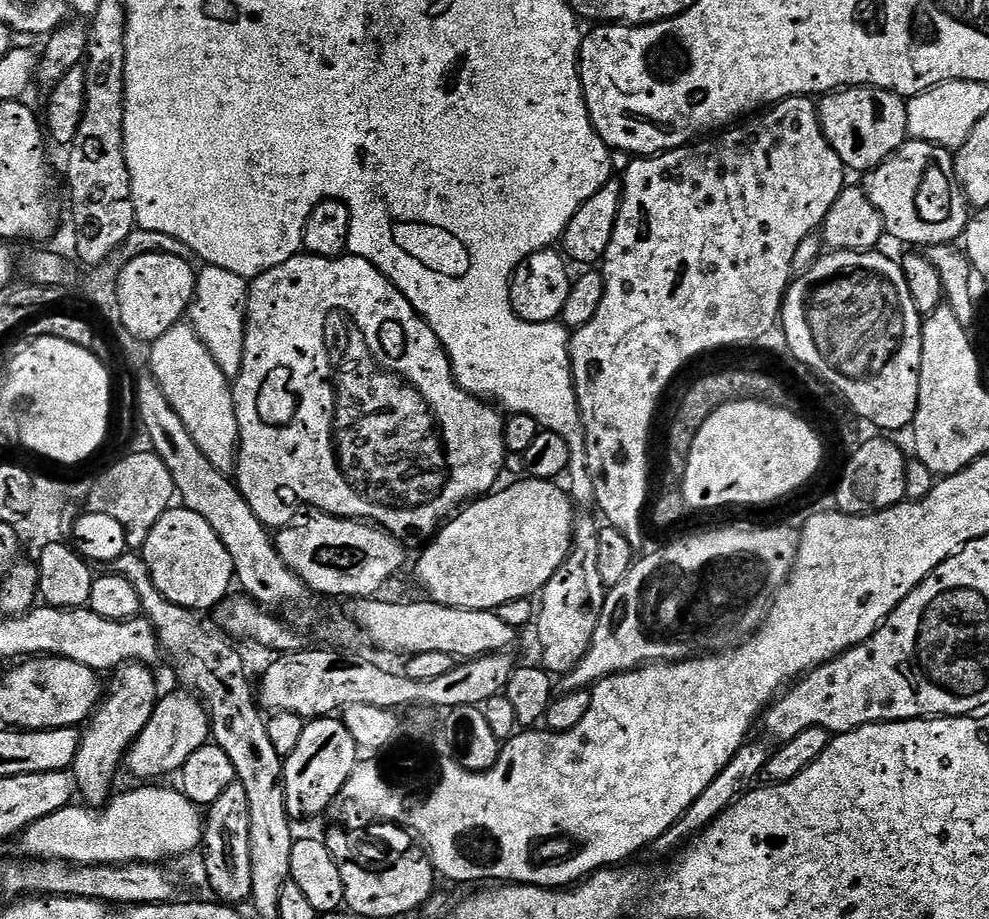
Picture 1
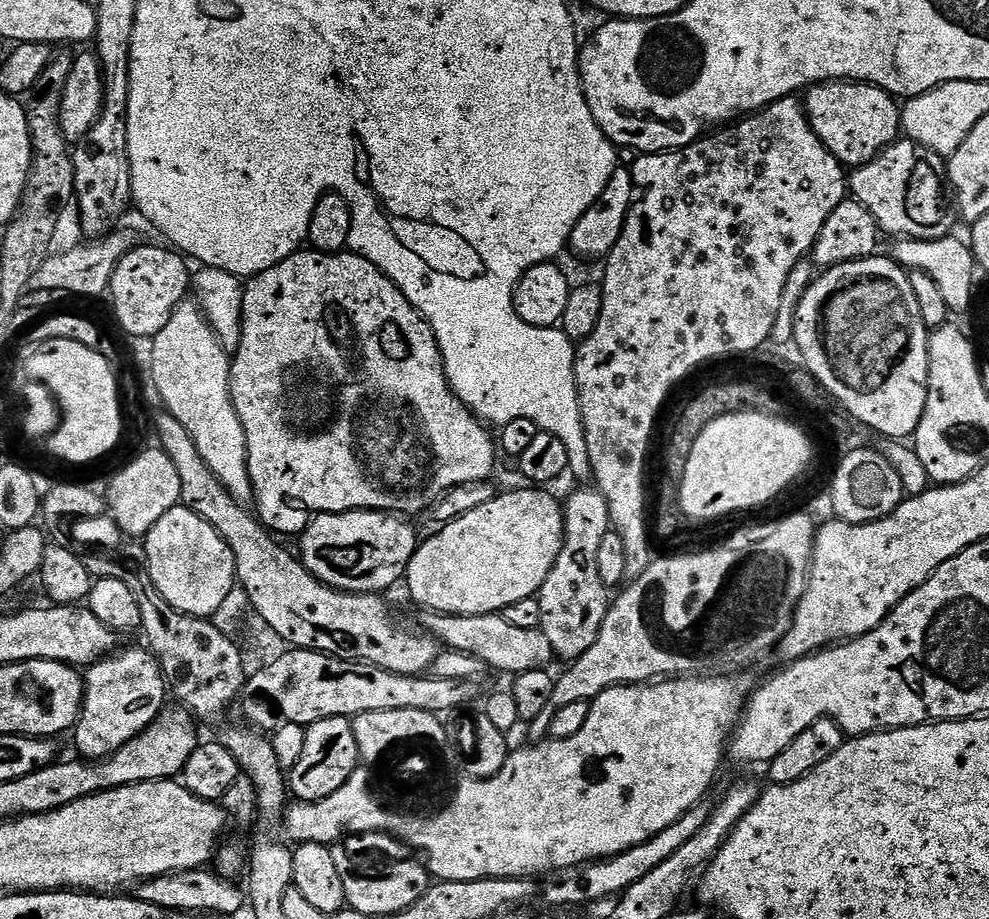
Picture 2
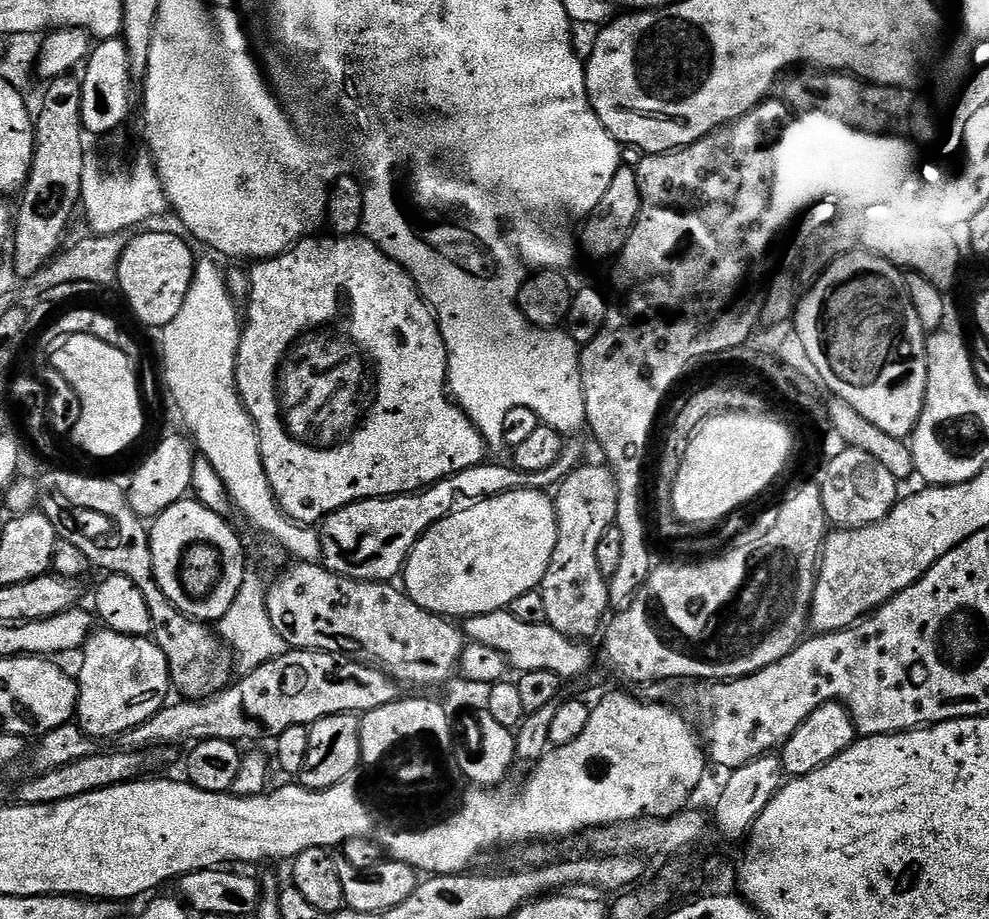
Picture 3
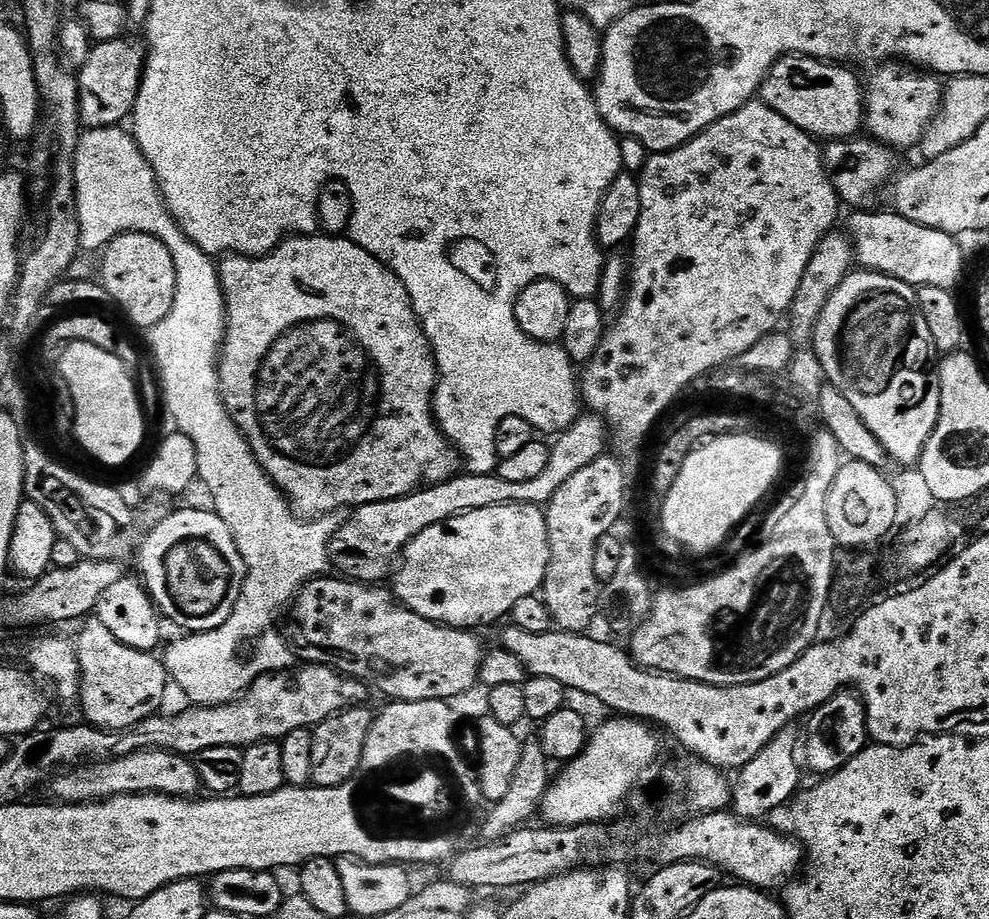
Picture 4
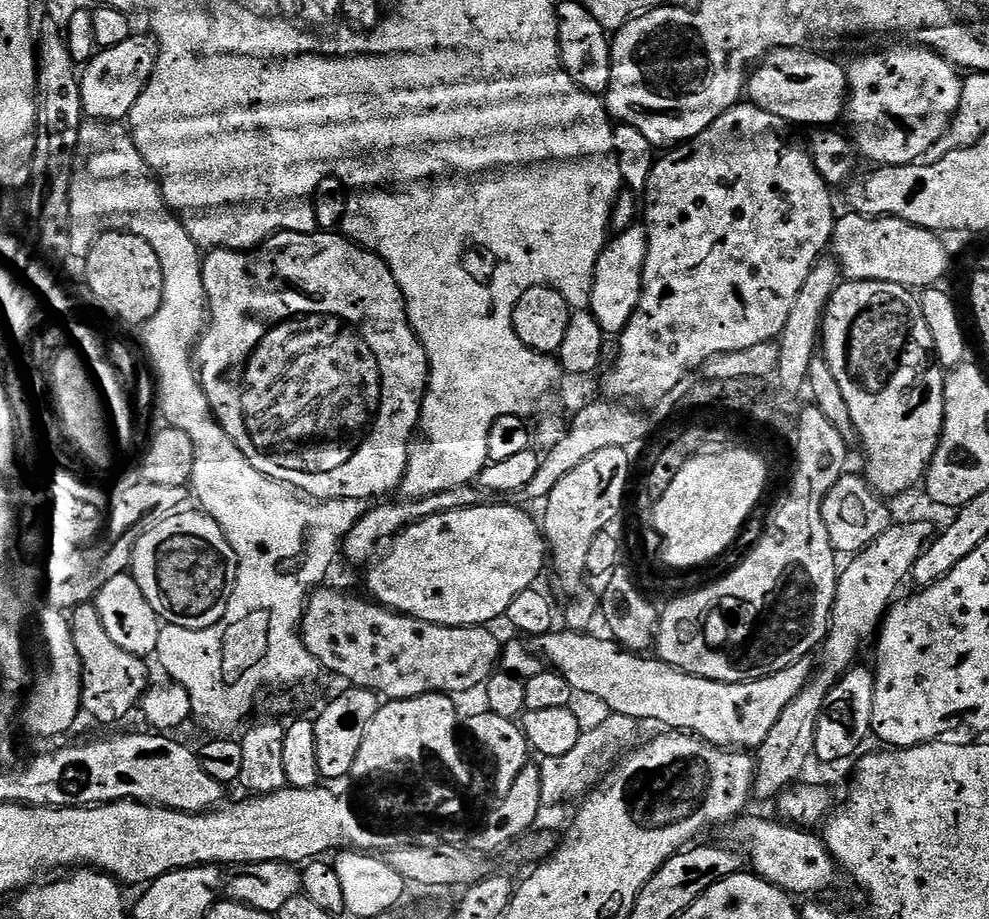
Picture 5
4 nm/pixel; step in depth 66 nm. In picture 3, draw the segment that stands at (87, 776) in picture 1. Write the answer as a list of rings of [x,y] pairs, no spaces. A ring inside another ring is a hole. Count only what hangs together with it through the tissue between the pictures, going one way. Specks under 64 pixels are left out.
[[[96,630],[84,644],[83,656],[84,661],[80,664],[80,676],[78,672],[80,697],[76,703],[75,719],[87,736],[100,742],[103,742],[107,736],[109,738],[120,736],[123,732],[129,732],[134,726],[146,722],[154,714],[158,714],[160,709],[169,703],[168,692],[170,693],[170,689],[173,687],[171,670],[168,669],[166,655],[152,638]]]

